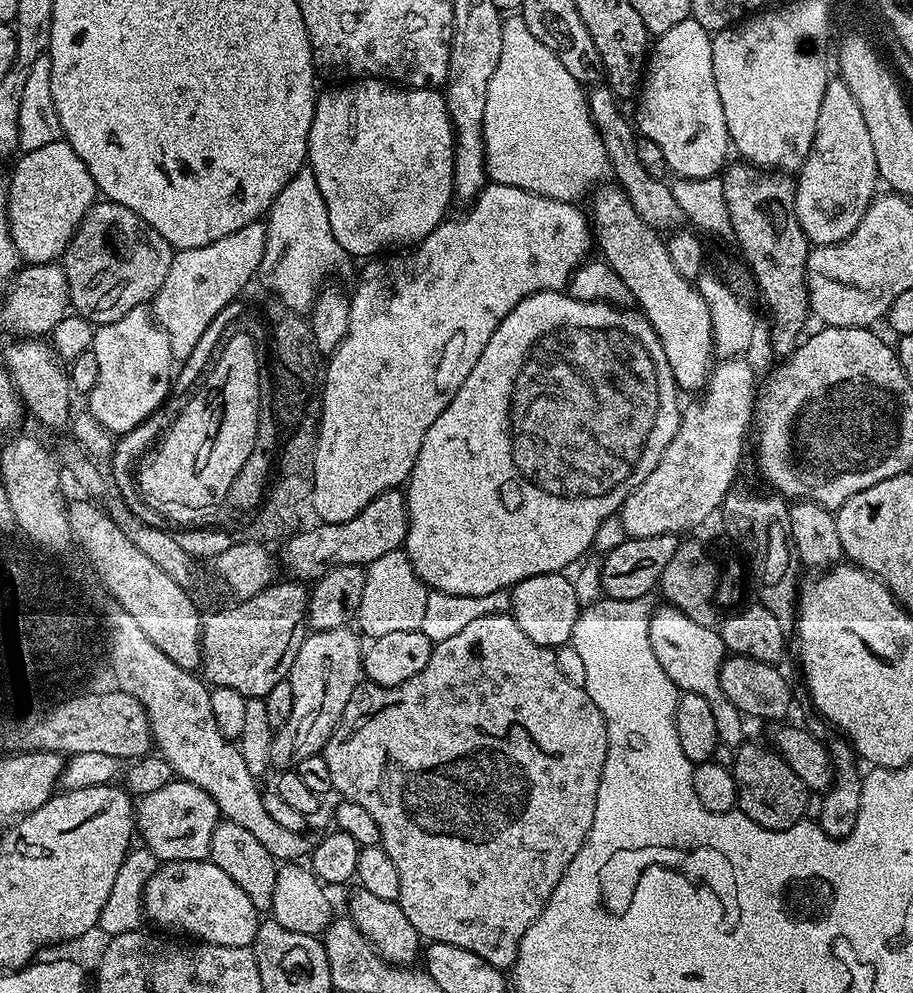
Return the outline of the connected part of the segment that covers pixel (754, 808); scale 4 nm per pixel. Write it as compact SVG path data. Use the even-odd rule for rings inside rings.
M745 742L736 749L736 761L732 767L732 777L736 783L736 803L758 826L777 832L801 823L805 819L807 798L810 789L798 778L794 770L785 762L775 747L763 748L760 744Z

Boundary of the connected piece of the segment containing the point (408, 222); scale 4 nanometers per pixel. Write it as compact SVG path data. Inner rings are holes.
M356 78L337 84L337 88L323 89L317 95L306 161L326 202L330 230L349 257L372 258L385 250L399 249L399 244L415 246L445 223L448 203L454 200L452 155L456 139L444 93L434 88L397 86L383 78Z

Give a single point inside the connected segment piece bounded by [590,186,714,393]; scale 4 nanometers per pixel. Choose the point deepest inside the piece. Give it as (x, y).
(674, 305)

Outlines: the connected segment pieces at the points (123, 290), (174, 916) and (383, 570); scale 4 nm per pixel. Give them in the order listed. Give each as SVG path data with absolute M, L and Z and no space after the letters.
M101 199L82 218L62 257L70 286L71 311L93 326L118 322L132 308L147 305L170 274L174 249L126 206Z
M211 859L170 860L161 863L147 877L142 893L142 912L156 924L185 932L185 937L196 942L217 944L218 946L242 946L252 948L256 943L256 932L262 923L254 902L226 874L218 870Z
M400 550L387 552L366 566L357 627L359 625L359 631L370 640L394 631L420 629L428 596L427 585L417 577L407 555Z

